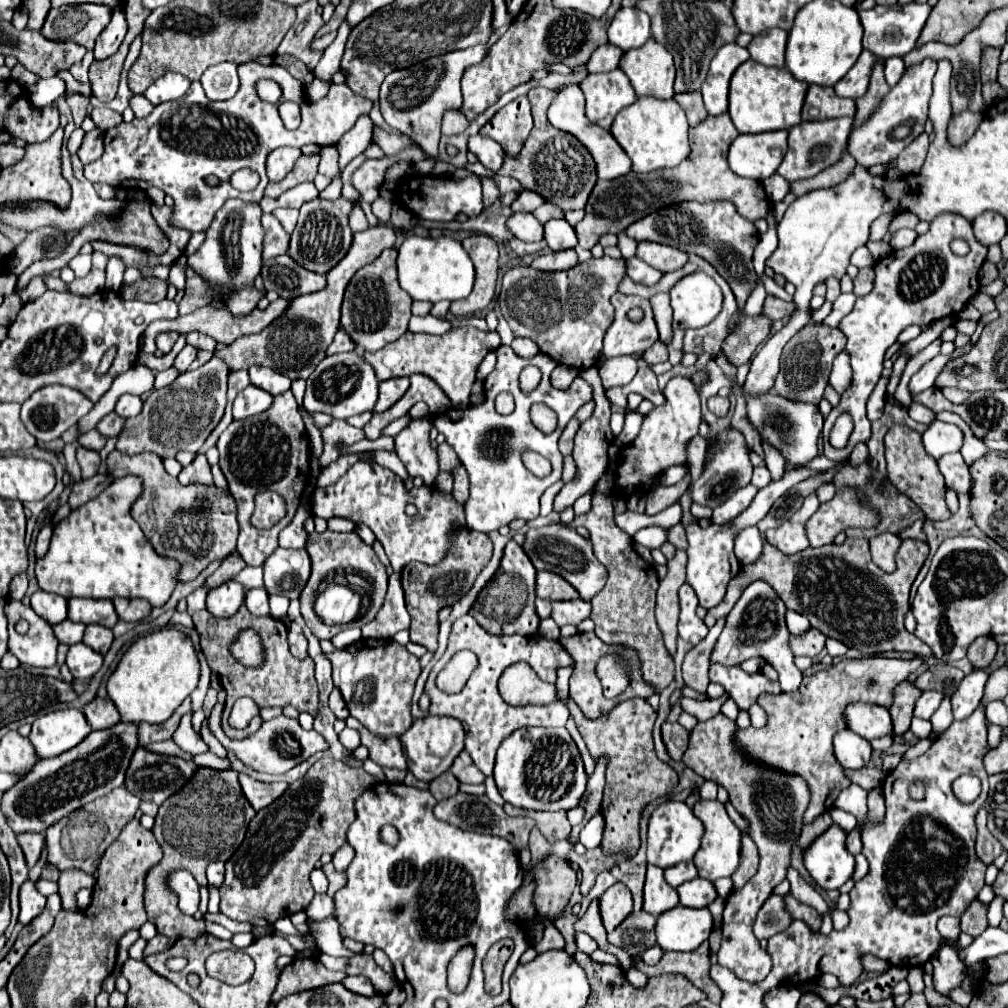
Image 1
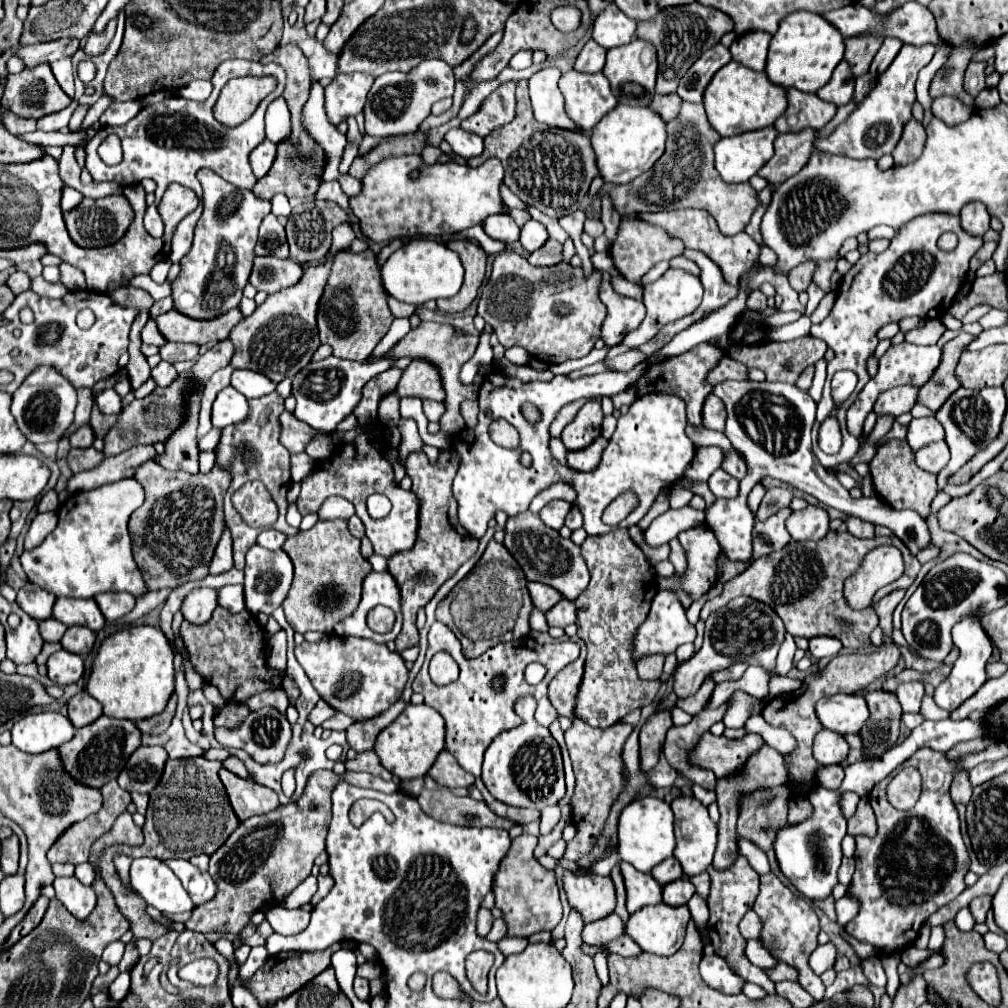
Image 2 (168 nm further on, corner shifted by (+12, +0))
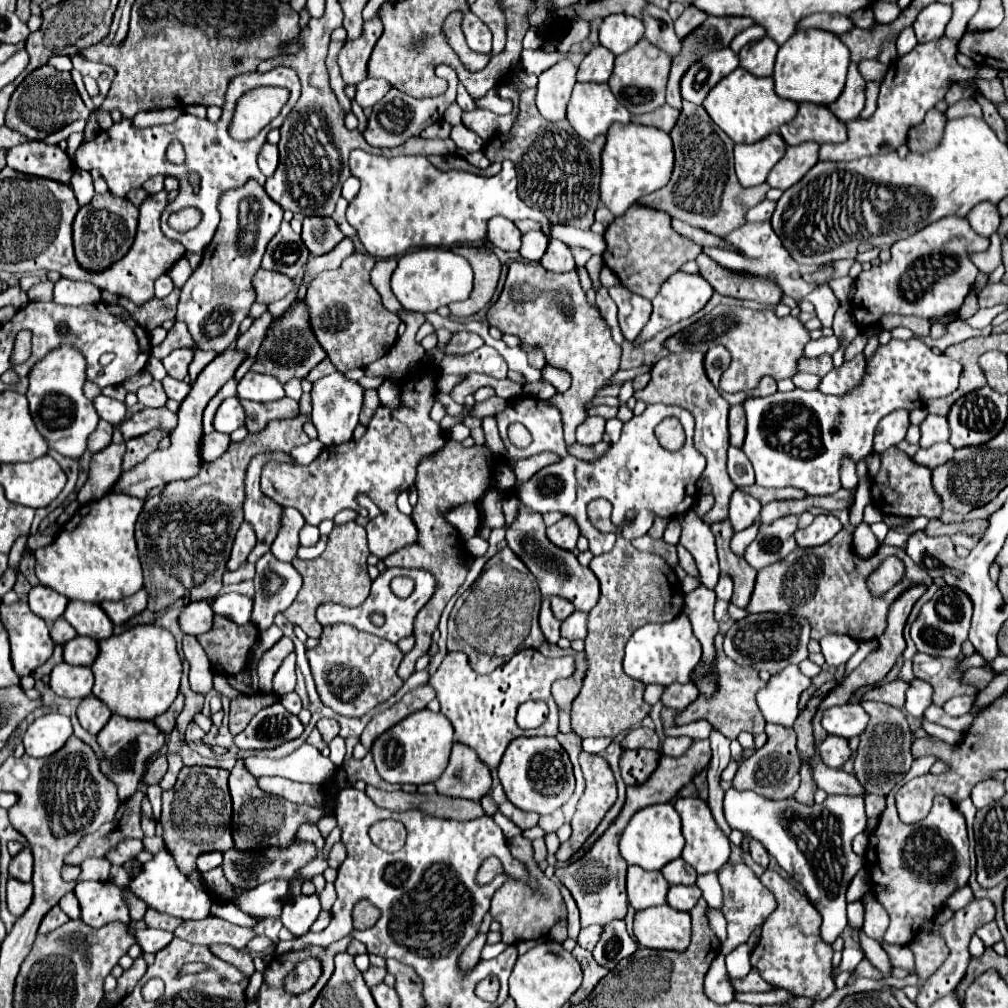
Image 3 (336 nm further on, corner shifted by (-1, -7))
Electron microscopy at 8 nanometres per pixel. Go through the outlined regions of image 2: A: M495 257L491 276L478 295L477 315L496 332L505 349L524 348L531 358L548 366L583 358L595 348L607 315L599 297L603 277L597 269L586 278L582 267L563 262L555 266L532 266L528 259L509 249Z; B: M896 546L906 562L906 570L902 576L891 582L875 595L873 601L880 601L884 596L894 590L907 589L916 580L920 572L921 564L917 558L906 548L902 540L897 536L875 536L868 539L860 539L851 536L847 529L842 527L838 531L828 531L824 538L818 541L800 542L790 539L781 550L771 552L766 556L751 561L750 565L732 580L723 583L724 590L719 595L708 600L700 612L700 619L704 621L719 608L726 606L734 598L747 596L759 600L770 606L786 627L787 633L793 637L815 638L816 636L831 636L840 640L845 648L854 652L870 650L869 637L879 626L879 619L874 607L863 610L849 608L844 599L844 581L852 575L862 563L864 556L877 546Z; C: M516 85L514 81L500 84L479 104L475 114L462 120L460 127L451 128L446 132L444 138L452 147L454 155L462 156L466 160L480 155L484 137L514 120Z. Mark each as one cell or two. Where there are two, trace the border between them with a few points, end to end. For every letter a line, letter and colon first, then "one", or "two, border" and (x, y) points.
A: one
B: one
C: two, border (458, 127), (471, 133), (483, 138)

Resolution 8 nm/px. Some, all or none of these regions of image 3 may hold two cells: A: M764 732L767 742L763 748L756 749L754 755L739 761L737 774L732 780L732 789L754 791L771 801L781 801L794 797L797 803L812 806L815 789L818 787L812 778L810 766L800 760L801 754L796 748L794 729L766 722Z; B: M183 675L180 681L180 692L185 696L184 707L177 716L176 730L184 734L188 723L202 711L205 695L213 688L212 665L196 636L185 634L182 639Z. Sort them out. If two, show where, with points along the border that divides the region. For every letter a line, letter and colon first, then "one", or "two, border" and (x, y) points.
A: two, border (803, 763), (799, 769), (801, 782), (794, 796)
B: two, border (184, 660), (187, 661), (189, 666), (187, 674), (189, 687), (204, 696)

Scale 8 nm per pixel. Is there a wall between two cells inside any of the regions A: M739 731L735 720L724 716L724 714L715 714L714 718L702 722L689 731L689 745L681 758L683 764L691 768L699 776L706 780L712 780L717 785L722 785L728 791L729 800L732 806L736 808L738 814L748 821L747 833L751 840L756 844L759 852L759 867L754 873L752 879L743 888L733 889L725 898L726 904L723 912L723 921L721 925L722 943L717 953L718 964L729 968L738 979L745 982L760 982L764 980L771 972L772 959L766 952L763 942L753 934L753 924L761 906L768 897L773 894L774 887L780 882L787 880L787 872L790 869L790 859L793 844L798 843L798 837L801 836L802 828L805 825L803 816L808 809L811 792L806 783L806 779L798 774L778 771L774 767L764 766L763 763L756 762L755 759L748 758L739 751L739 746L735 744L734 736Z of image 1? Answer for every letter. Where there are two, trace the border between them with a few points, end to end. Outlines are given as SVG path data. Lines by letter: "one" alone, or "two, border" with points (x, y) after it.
A: one

